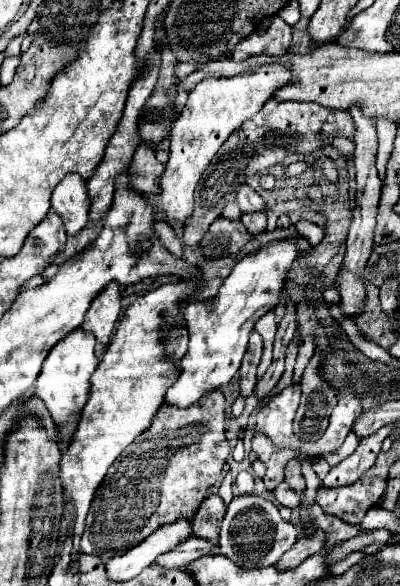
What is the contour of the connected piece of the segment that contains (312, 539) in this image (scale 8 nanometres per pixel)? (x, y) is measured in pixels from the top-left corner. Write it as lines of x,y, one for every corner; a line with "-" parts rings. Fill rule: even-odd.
317,530
311,536
301,536
297,540
297,544
291,548
291,552
287,552
283,556
283,560
279,560
277,568
293,568
293,566
299,566
307,556
315,554
317,550
321,552
321,548
325,548
325,542
327,542
327,534
323,530

